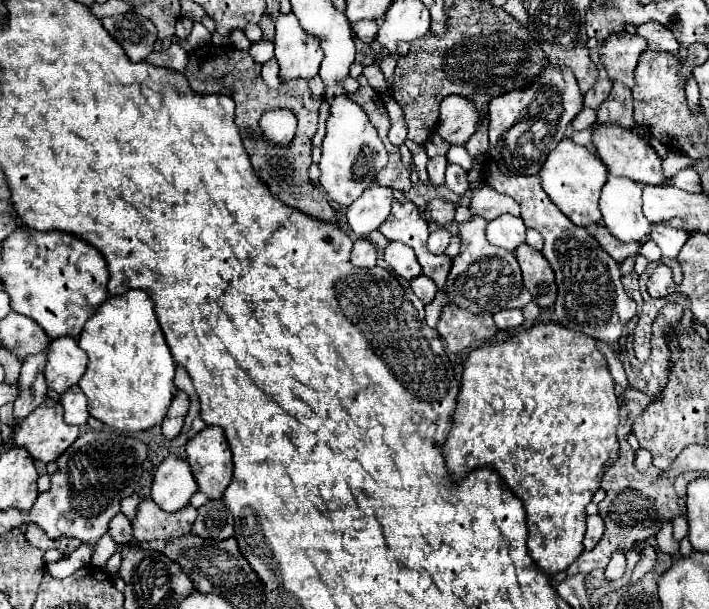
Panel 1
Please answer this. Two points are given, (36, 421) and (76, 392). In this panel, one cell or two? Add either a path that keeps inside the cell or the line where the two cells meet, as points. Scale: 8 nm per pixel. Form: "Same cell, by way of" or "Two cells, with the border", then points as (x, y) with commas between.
Two cells, with the border (60, 400), (63, 407), (64, 421), (66, 421), (66, 423), (69, 423), (70, 425), (75, 425), (83, 429)

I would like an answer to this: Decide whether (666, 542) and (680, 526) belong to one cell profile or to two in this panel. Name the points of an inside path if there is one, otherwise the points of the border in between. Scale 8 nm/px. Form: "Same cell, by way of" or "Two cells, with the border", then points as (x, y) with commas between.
Two cells, with the border (671, 522), (671, 524), (673, 525), (674, 539), (676, 539), (676, 541), (679, 542)

